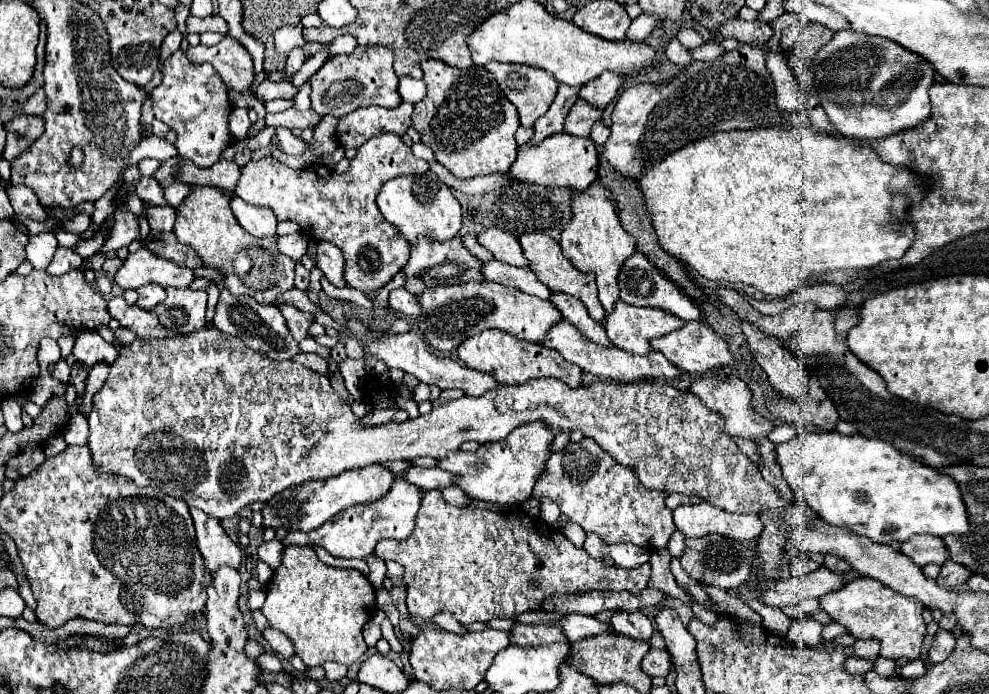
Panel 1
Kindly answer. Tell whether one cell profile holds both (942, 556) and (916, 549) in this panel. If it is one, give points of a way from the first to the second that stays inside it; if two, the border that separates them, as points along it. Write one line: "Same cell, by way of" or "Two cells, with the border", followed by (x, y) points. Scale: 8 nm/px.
Same cell, by way of (929, 555)

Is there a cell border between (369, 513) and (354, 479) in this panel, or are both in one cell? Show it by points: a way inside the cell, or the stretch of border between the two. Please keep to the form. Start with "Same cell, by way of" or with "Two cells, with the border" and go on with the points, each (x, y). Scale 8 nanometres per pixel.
Two cells, with the border (329, 520), (351, 506), (377, 502), (378, 499), (384, 498), (389, 493), (390, 487), (393, 487), (393, 482), (395, 482), (397, 477)

